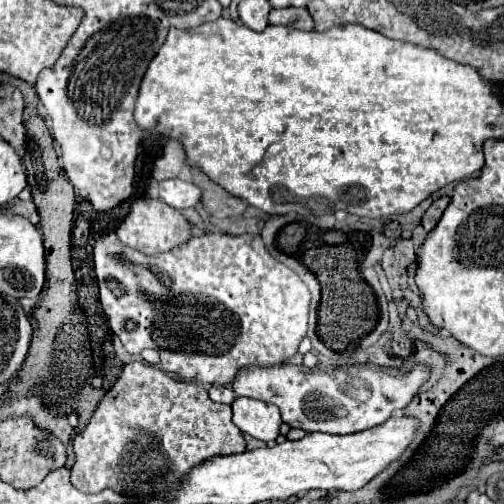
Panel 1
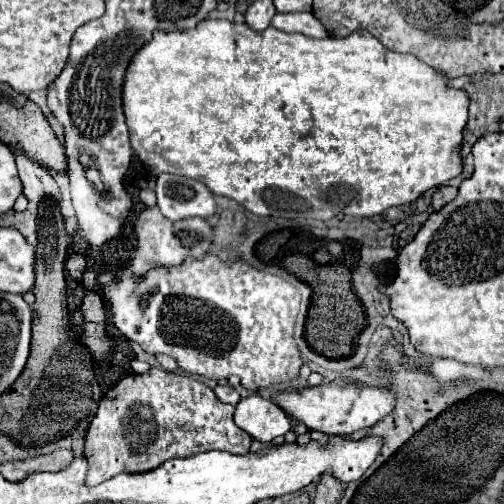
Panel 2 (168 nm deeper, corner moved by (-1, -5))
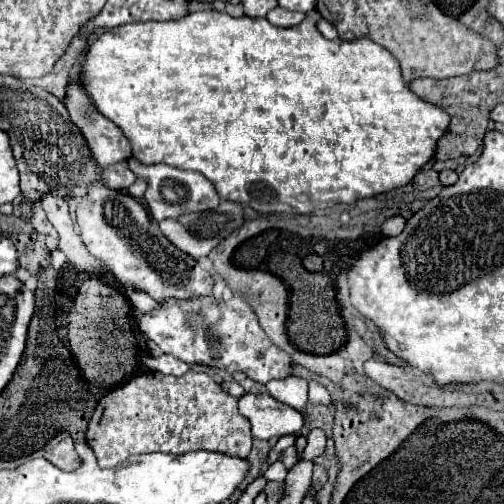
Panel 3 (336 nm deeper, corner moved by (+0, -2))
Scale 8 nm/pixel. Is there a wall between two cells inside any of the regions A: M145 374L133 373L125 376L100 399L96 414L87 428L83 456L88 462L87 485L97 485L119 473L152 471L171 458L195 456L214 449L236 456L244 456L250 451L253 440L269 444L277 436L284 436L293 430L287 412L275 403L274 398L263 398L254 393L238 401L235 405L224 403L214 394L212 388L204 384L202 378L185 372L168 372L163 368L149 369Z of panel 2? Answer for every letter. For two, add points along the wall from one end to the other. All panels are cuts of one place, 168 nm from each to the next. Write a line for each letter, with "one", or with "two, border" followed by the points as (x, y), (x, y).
A: two, border (235, 405), (232, 415), (233, 421), (253, 439)

